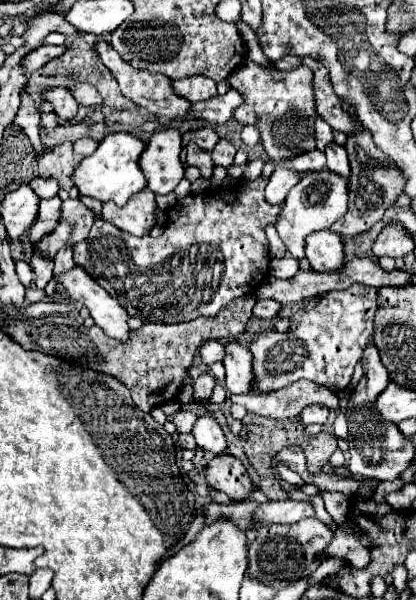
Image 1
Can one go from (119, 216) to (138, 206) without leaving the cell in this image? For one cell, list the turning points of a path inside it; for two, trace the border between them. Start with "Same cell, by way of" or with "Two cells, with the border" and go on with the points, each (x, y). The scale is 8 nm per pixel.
Same cell, by way of (128, 210)

